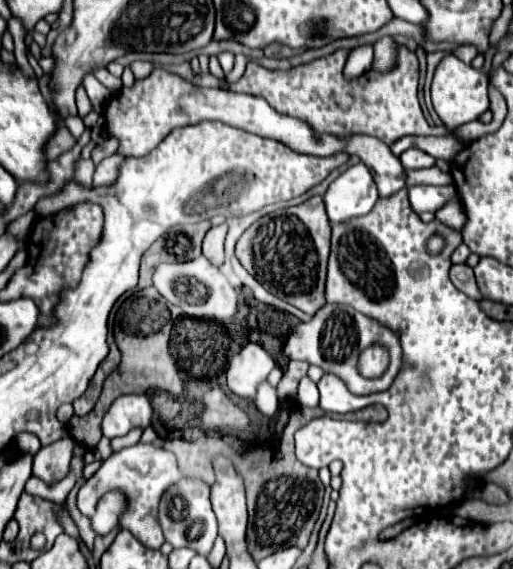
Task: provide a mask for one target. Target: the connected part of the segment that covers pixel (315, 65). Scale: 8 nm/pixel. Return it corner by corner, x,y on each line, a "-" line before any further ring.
399,45
397,67
391,73
381,75
381,73
369,69
369,71
365,71
361,77
357,77
353,81
343,79
343,65
345,65
347,55
349,55
349,51
335,51
329,57
315,59
311,63
293,67
289,71
271,71
271,69
265,69
265,67
261,67
257,63
249,63
247,69
245,69
245,75
235,85
227,85
227,87
235,89
235,91
241,91
241,93
261,96
279,113
303,119
307,123
315,121
311,125
315,127
317,133
333,133
333,135
365,133
365,135
379,137
385,143
397,141
399,137
405,137
405,135
435,135
435,137
445,137
445,135
451,133
451,129
447,129
445,125
441,125
441,127
429,127
429,123
423,117
423,111
419,107
419,99
417,99
419,61
417,61
417,55
413,51
409,51
407,47

